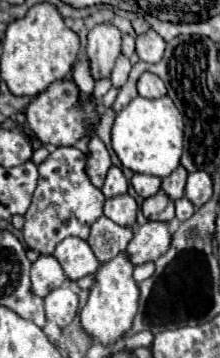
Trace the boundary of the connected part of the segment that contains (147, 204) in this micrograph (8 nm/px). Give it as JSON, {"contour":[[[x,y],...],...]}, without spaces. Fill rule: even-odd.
{"contour":[[[157,192],[157,196],[151,196],[143,202],[141,212],[147,220],[153,222],[171,222],[175,218],[173,200],[169,200],[163,192]]]}

